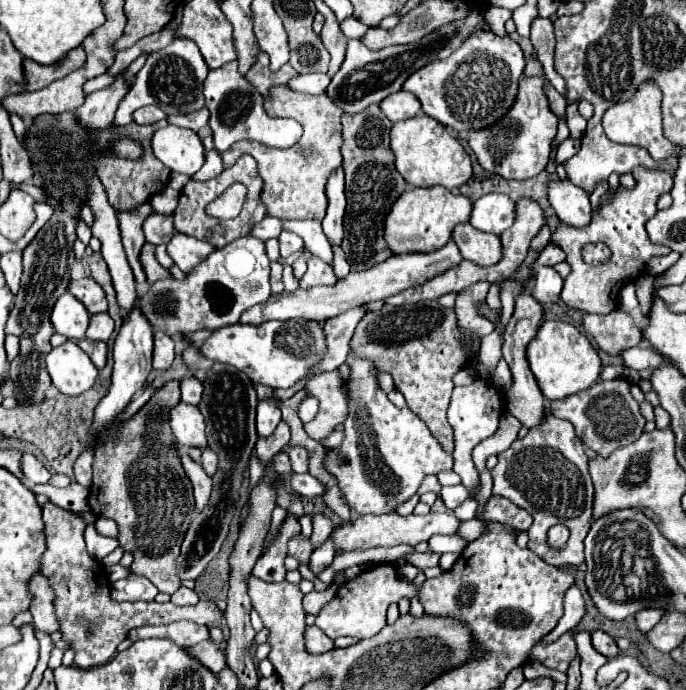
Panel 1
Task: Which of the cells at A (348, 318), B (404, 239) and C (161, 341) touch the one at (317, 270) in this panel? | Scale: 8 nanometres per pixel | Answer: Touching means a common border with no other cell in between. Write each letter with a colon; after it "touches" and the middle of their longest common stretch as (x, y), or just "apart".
A: apart
B: apart
C: apart

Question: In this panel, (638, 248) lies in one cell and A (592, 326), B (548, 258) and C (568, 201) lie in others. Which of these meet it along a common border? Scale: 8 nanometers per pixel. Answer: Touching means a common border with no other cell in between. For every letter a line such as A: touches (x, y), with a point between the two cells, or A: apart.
A: touches (600, 313)
B: touches (561, 248)
C: touches (574, 225)

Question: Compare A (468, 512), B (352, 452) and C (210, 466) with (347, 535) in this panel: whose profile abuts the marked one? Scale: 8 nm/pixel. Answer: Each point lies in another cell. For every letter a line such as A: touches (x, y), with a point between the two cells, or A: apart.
A: touches (456, 516)
B: touches (375, 514)
C: apart

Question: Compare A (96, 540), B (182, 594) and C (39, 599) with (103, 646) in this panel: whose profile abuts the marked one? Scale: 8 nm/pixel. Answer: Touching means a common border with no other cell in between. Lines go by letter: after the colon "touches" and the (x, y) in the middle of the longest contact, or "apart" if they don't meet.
A: touches (86, 546)
B: touches (184, 605)
C: touches (54, 598)

